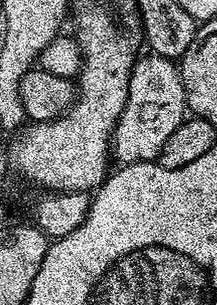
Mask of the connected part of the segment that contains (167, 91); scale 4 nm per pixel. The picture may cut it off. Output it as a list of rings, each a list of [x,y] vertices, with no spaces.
[[[154,54],[146,55],[140,55],[135,61],[129,78],[129,98],[111,141],[114,159],[119,160],[120,165],[158,161],[161,146],[165,146],[169,134],[173,134],[173,130],[177,130],[177,126],[189,116],[178,63]]]

